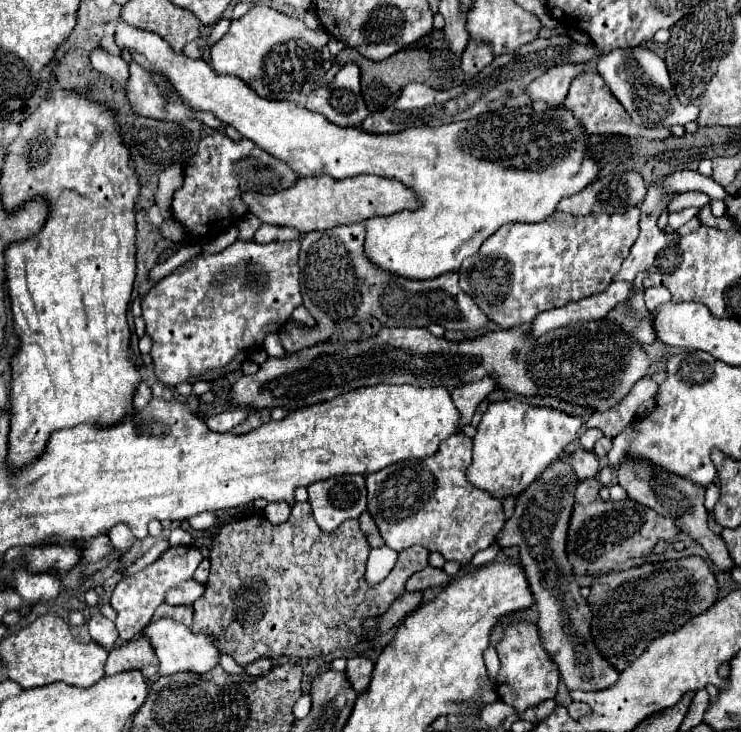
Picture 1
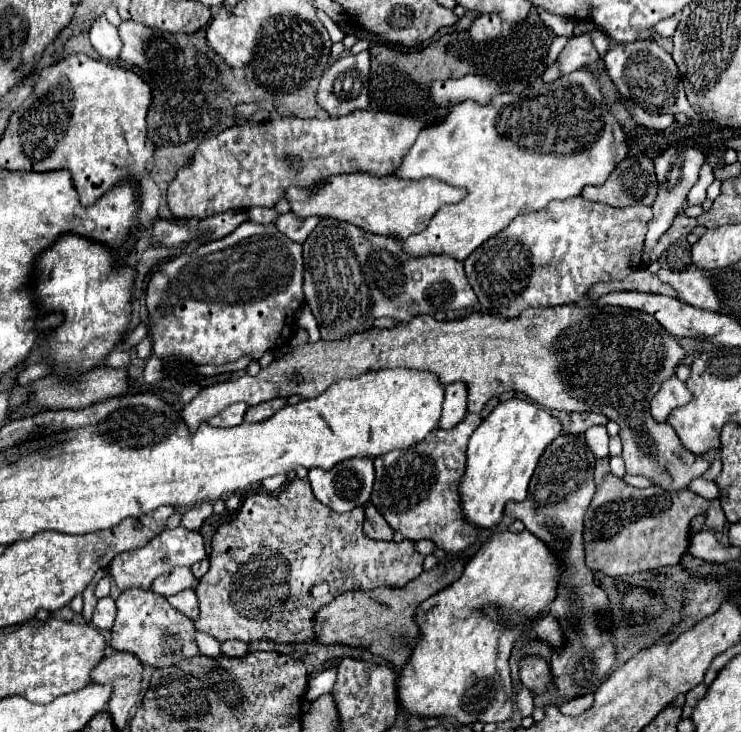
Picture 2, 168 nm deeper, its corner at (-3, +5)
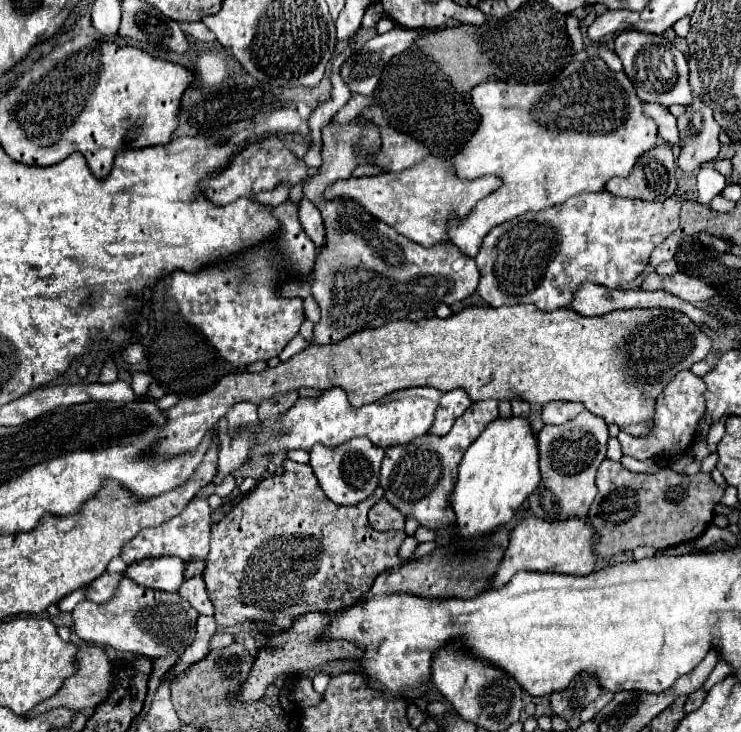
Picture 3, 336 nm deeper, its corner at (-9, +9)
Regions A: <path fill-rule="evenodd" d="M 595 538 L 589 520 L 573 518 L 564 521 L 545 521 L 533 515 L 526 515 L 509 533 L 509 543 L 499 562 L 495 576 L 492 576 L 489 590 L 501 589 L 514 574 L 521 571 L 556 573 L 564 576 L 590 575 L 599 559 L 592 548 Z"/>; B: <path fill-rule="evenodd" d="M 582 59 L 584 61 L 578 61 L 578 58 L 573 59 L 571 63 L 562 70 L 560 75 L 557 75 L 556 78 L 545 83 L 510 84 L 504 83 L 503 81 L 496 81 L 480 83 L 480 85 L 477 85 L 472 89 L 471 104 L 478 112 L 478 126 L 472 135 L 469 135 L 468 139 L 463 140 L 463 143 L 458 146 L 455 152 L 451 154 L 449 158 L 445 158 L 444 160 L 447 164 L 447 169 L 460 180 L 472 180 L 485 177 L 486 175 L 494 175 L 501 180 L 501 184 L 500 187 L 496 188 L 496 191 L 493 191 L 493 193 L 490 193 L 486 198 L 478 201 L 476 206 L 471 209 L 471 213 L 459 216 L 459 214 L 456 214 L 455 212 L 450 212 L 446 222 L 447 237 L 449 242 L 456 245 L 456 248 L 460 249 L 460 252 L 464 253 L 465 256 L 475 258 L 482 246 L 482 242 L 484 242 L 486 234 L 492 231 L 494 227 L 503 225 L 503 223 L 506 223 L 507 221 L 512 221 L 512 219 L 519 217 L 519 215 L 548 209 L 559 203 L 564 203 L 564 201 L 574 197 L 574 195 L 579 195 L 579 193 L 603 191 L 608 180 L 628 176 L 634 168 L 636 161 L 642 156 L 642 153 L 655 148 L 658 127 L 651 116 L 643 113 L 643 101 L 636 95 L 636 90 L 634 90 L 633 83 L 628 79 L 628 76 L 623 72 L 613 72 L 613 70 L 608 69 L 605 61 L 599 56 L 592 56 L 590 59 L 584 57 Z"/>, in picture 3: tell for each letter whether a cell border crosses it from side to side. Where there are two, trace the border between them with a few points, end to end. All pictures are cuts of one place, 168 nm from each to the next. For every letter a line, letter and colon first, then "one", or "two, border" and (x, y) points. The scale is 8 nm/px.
A: one
B: one

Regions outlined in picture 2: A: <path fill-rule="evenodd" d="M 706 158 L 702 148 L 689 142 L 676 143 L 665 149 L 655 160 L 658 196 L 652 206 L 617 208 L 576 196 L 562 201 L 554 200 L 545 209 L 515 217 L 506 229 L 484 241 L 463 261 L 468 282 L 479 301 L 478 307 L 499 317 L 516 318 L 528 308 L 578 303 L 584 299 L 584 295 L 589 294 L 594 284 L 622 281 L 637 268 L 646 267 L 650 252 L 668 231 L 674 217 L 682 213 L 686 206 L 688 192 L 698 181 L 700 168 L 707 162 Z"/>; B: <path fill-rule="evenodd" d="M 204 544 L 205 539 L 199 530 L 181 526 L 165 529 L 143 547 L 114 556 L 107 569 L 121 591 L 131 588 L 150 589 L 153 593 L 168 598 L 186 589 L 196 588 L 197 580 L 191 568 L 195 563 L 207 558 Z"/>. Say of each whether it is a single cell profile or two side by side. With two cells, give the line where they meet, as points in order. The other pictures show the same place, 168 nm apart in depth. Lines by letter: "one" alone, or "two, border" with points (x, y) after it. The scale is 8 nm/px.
A: two, border (652, 206), (653, 215), (646, 226), (642, 247), (642, 266)
B: two, border (190, 568), (185, 565), (174, 566), (158, 576), (150, 584), (150, 588)

